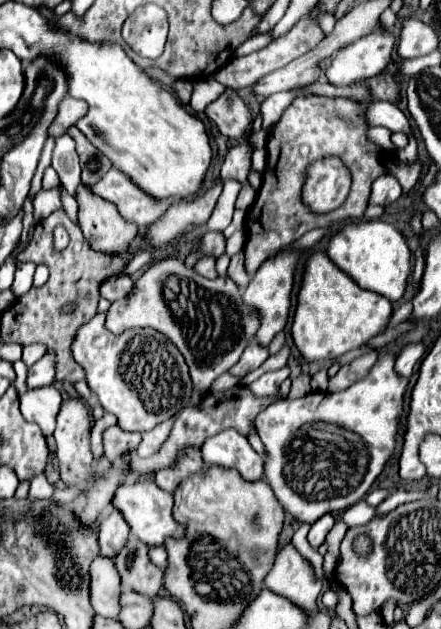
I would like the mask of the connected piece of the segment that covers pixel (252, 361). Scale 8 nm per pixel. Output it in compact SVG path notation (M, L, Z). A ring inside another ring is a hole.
M251 340L249 346L247 346L247 350L243 352L241 360L239 360L229 372L235 374L235 376L245 376L245 374L249 374L251 370L259 368L267 358L269 358L269 348L267 348L267 346L261 346L261 344L255 342L255 340Z

